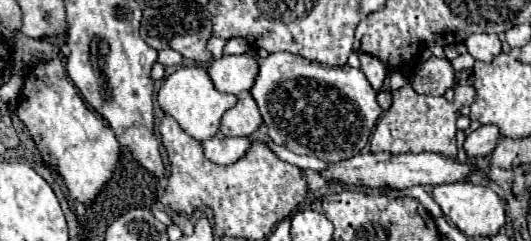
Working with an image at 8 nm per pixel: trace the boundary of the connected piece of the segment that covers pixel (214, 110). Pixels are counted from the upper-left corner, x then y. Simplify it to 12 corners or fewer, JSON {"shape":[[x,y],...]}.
{"shape":[[178,66],[158,92],[186,134],[206,140],[236,104],[202,66]]}

